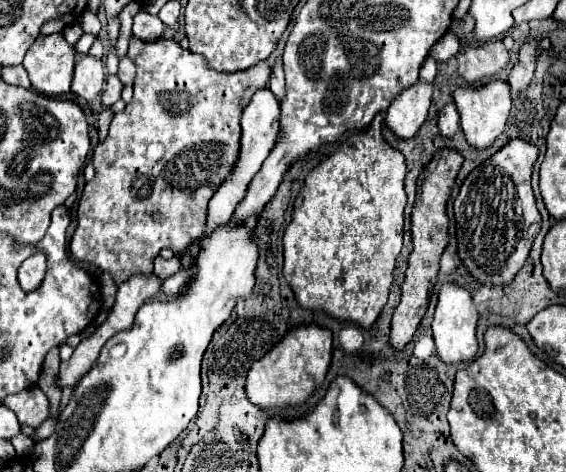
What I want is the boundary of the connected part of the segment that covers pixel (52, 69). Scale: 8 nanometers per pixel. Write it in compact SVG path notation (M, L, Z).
M54 33L54 35L40 35L32 47L28 49L28 53L24 55L24 69L30 75L32 87L48 97L60 95L60 93L68 93L70 91L70 83L72 83L72 73L74 73L74 63L76 63L76 51L74 47L70 47L64 39L62 33Z

